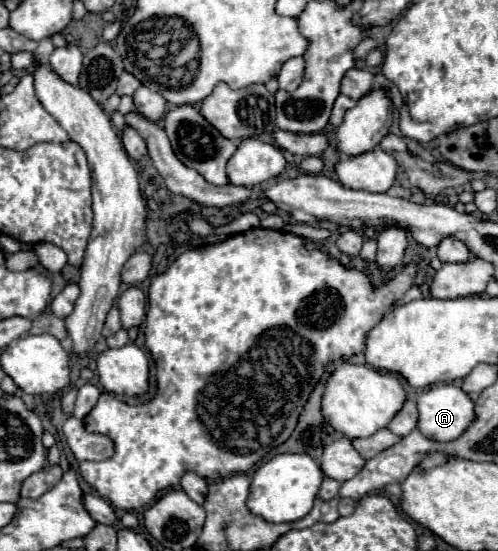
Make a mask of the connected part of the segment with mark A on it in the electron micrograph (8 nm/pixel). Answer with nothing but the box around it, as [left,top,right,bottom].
[418,385,474,441]

